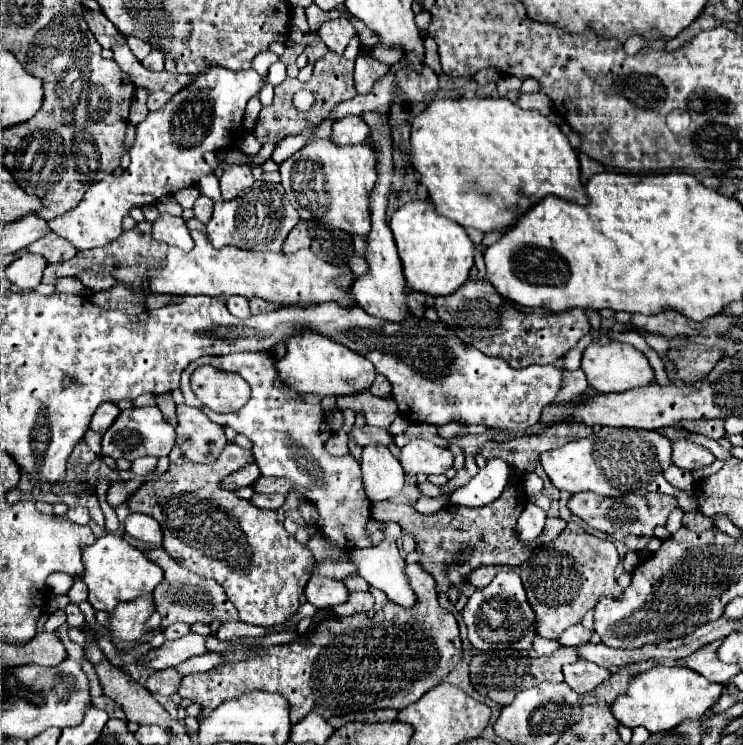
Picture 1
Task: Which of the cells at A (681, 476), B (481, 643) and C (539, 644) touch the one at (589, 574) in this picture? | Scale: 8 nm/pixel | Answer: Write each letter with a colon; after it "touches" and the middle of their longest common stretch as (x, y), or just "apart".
A: apart
B: touches (532, 610)
C: touches (546, 638)

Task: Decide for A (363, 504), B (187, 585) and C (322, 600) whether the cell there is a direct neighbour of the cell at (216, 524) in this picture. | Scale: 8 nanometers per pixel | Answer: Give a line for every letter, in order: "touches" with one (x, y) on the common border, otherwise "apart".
A: touches (253, 455)
B: touches (204, 576)
C: touches (306, 584)

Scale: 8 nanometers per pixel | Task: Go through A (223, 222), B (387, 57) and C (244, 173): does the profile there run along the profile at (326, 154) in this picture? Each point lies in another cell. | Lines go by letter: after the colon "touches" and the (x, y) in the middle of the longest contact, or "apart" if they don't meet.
A: touches (289, 201)
B: apart
C: apart

